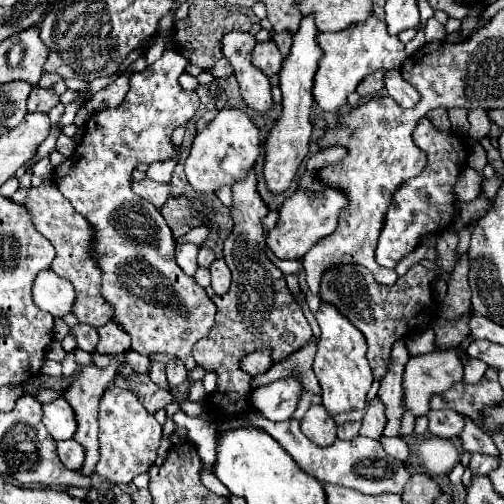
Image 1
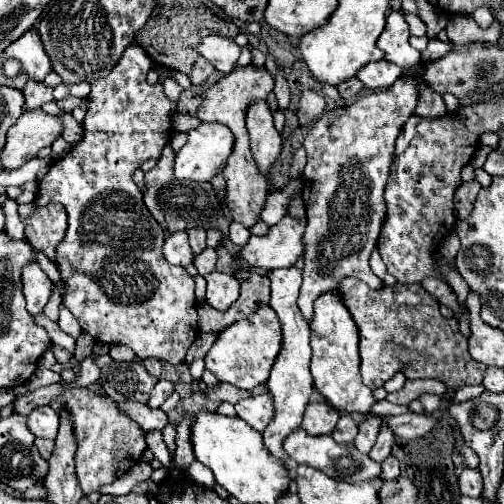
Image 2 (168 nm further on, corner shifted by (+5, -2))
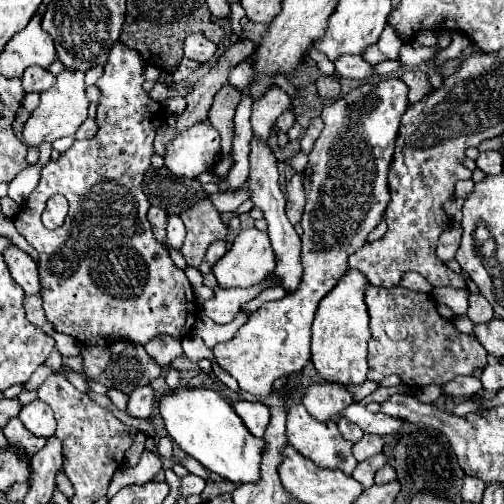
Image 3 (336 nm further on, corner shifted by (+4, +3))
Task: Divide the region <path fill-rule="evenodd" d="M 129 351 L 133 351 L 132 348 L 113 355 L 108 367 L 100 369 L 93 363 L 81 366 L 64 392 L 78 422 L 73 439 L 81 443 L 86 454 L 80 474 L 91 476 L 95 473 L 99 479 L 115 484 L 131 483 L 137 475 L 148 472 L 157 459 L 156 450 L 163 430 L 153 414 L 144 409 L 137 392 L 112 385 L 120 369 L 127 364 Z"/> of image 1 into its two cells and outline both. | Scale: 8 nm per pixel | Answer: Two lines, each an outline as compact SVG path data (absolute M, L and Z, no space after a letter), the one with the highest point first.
M129 348L126 351L122 351L119 355L113 355L112 361L108 367L97 367L95 364L81 366L76 374L74 375L74 381L67 387L64 392L64 398L68 401L68 404L72 406L75 411L75 416L78 422L78 430L76 431L74 438L75 441L81 443L84 448L86 457L85 463L80 470L80 474L83 476L91 476L95 472L96 464L99 461L99 442L98 442L98 432L99 432L99 421L98 412L100 406L100 400L104 395L106 389L113 384L116 375L120 372L120 369L127 364L127 354L129 351L133 351Z
M109 386L100 400L98 421L99 461L94 473L99 479L109 480L115 484L126 484L131 483L137 475L148 472L148 468L154 465L157 459L156 450L160 446L163 427L154 419L153 414L144 409L137 392L123 389L120 386Z

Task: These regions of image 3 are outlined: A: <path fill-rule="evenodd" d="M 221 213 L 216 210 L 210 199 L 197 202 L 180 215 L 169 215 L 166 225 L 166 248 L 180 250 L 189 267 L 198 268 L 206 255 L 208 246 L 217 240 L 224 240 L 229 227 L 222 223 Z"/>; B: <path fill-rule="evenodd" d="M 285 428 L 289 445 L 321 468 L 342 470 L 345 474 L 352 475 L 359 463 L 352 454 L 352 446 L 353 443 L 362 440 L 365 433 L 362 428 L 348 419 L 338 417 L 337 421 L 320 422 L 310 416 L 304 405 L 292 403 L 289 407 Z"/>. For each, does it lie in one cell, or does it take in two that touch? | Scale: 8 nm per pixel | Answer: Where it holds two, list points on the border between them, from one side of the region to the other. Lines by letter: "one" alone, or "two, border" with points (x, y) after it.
A: two, border (179, 215), (186, 232), (181, 249)
B: two, border (336, 421), (339, 433), (352, 443)

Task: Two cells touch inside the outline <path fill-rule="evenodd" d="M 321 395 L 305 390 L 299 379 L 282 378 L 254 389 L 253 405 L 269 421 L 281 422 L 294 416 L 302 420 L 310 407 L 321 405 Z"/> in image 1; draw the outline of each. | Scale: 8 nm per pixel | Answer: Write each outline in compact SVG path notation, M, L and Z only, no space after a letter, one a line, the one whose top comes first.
M282 378L254 389L253 405L269 421L290 419L298 408L298 400L305 390L299 379Z
M303 390L302 396L300 396L300 400L298 400L298 408L294 413L294 418L302 420L306 411L310 409L310 407L321 405L322 398L321 395L316 395L315 393L311 393L310 391Z

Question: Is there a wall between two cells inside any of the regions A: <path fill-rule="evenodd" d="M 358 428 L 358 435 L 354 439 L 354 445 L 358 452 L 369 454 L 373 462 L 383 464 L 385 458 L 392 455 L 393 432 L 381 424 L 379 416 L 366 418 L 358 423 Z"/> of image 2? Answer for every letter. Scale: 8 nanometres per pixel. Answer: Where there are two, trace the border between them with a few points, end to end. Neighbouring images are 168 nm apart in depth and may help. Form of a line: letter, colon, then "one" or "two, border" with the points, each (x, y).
A: two, border (382, 425), (375, 439), (368, 453)

